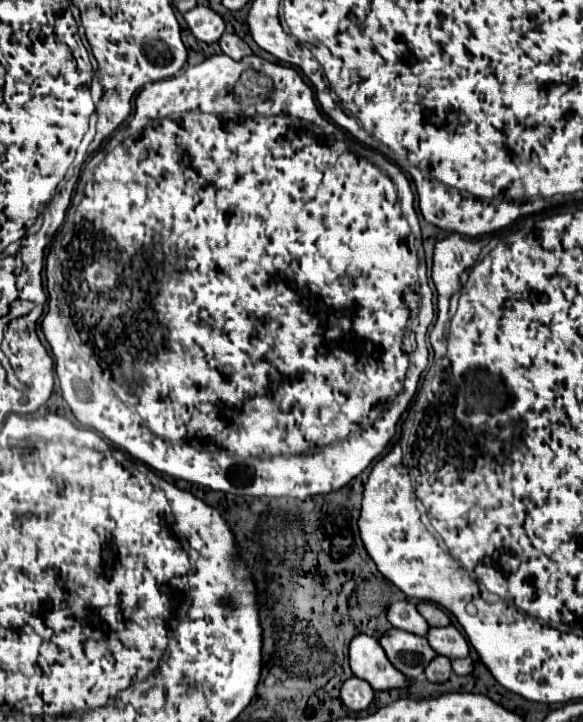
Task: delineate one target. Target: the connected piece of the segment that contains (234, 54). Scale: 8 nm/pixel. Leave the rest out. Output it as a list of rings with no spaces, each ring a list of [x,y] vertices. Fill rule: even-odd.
[[[222,34],[222,38],[218,40],[218,44],[220,44],[222,52],[224,52],[226,56],[234,58],[234,60],[240,60],[240,58],[252,54],[250,46],[248,46],[242,38],[238,38],[236,34]]]

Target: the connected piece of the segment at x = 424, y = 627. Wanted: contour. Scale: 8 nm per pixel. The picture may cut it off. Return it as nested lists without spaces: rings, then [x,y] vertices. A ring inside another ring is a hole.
[[[392,602],[390,610],[386,612],[386,618],[392,626],[406,632],[414,632],[418,636],[426,636],[428,632],[428,622],[418,614],[412,602]]]

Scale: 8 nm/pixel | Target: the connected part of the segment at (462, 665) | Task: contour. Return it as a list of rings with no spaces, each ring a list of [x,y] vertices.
[[[458,658],[458,660],[452,660],[452,670],[454,670],[458,676],[470,674],[470,672],[472,672],[472,660],[470,660],[470,658]]]

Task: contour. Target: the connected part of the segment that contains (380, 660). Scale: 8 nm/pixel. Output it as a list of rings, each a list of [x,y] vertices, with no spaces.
[[[356,634],[350,642],[350,668],[354,676],[366,680],[374,690],[402,688],[408,684],[406,676],[388,662],[378,640],[366,634]]]

